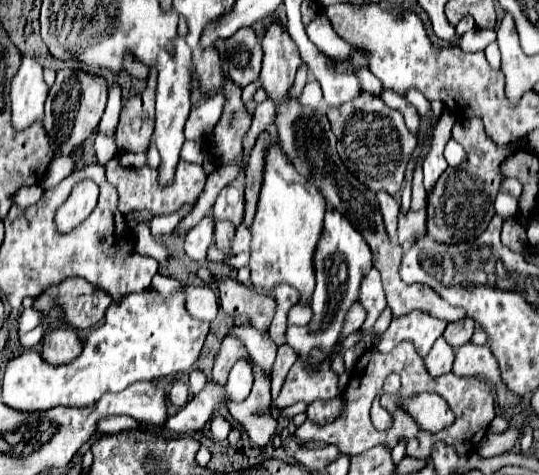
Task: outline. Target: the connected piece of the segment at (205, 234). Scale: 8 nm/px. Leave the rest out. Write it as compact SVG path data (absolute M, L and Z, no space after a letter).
M205 216L193 230L185 236L185 254L193 260L205 260L207 250L213 244L213 218Z

